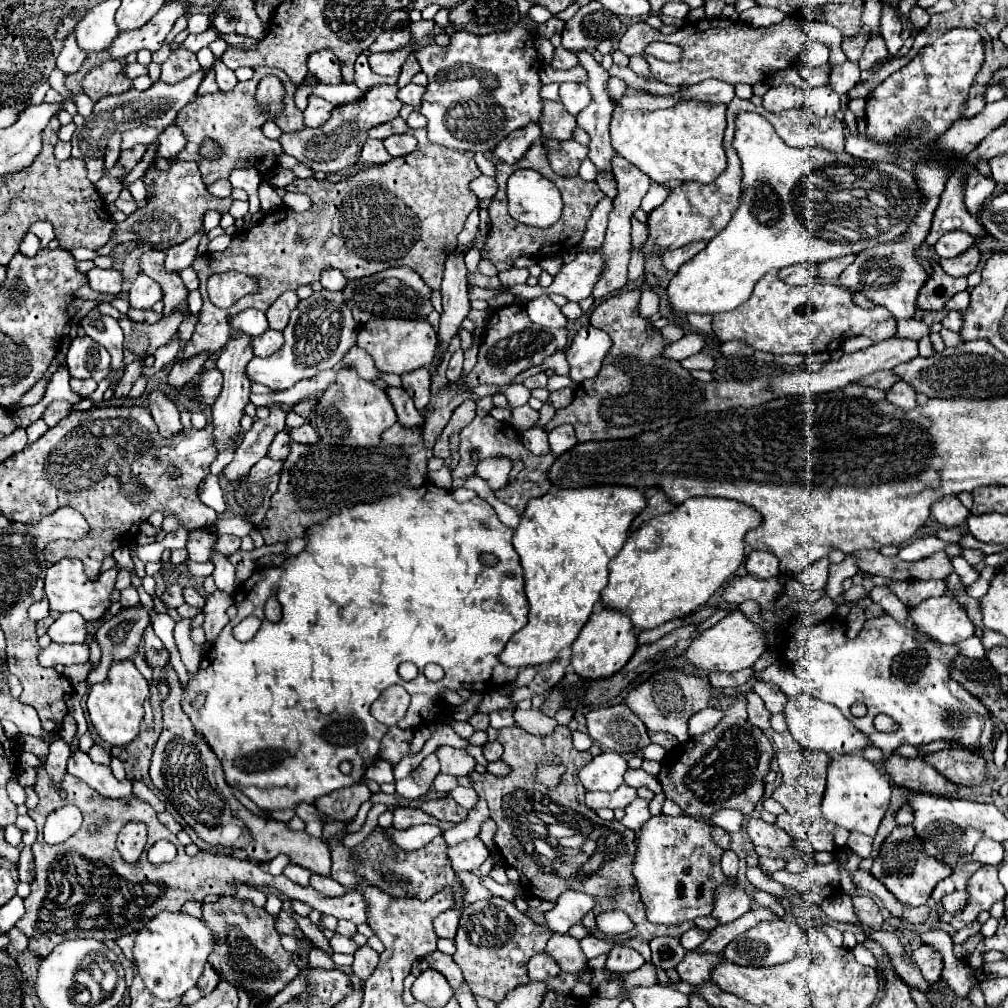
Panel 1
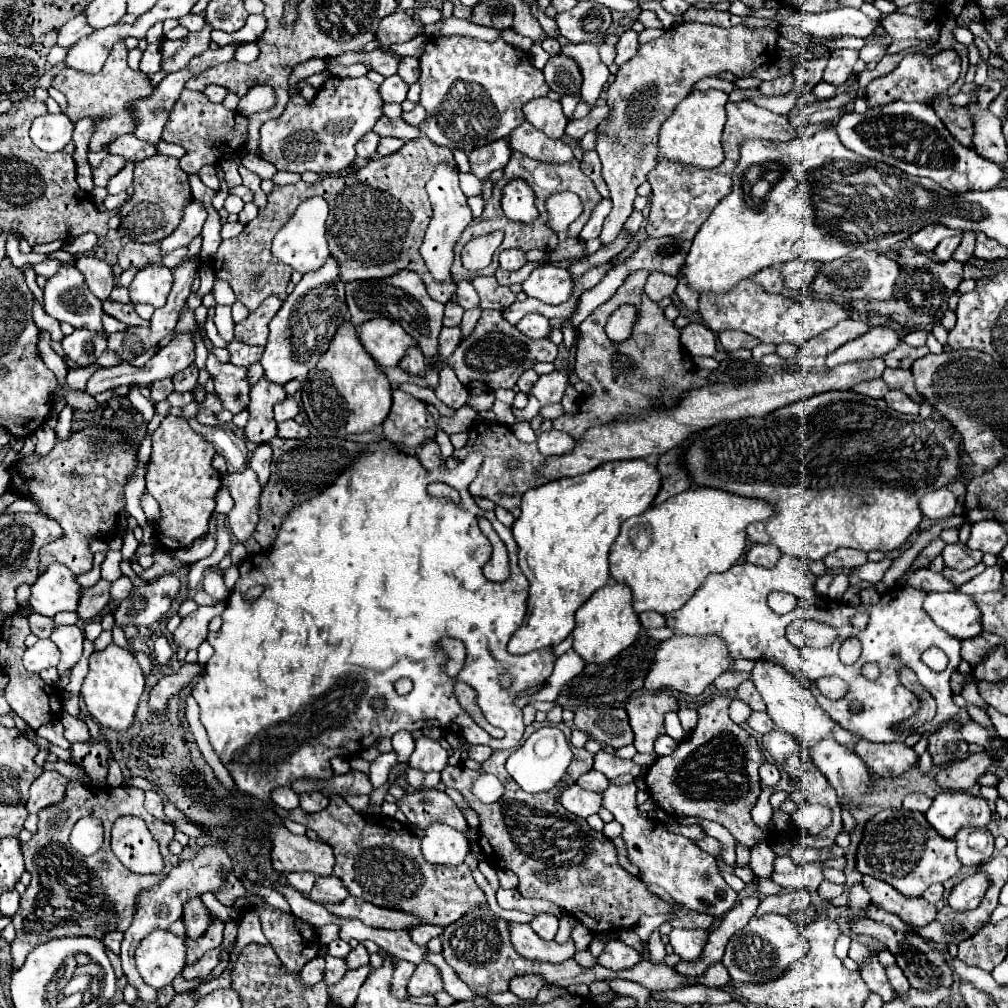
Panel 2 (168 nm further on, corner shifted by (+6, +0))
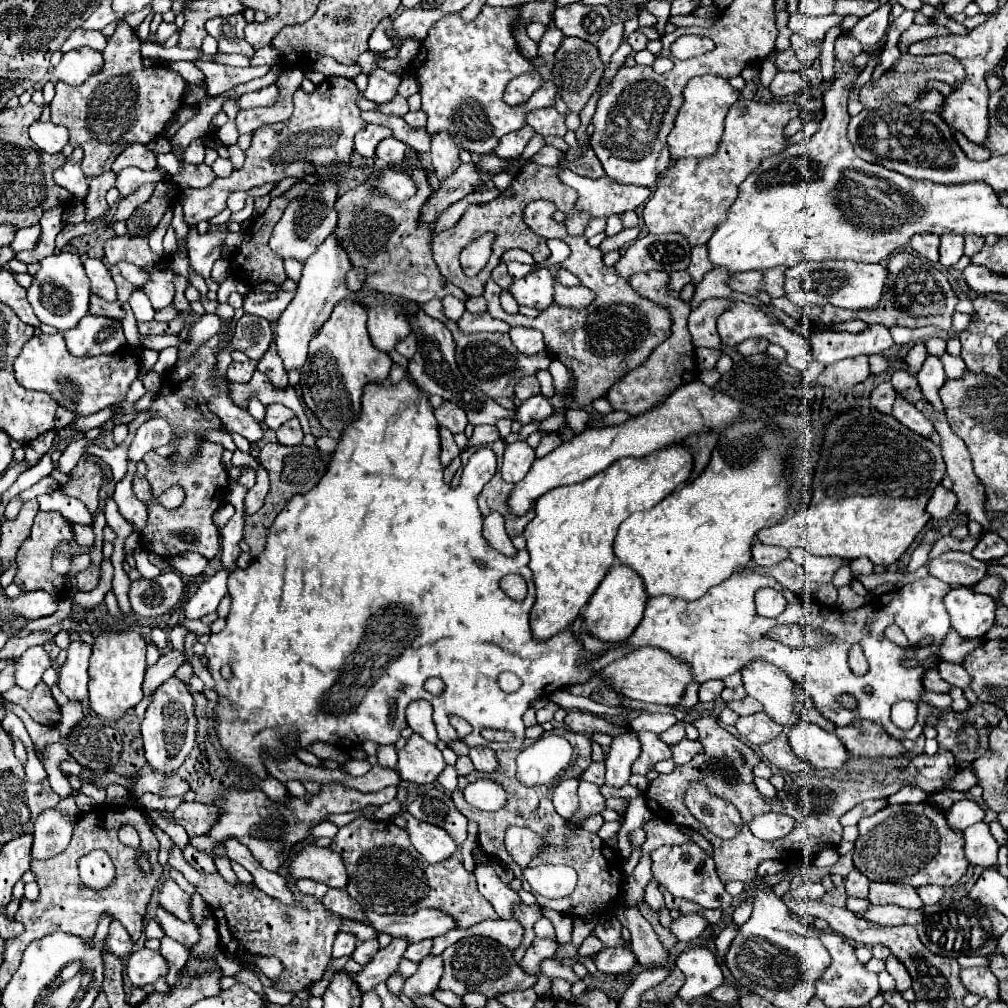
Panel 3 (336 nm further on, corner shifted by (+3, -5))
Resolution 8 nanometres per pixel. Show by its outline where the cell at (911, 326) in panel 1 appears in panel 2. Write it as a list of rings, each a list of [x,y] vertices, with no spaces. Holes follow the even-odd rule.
[[[871,327],[865,335],[847,341],[841,345],[841,349],[829,353],[825,357],[825,367],[833,369],[845,361],[861,361],[861,359],[873,359],[873,357],[883,357],[885,353],[893,351],[901,343],[901,337],[897,331],[891,327]]]

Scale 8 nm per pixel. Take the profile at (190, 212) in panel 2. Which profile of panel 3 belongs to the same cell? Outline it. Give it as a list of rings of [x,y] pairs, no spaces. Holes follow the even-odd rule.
[[[326,78],[322,84],[318,84],[314,88],[314,92],[306,94],[304,90],[296,90],[294,92],[294,114],[286,120],[286,122],[278,122],[278,124],[266,124],[262,128],[258,128],[252,134],[252,144],[250,148],[244,152],[246,160],[242,164],[242,168],[232,170],[232,174],[228,178],[216,178],[210,186],[194,190],[188,188],[180,194],[180,204],[184,208],[184,222],[188,226],[196,226],[202,220],[210,220],[216,214],[220,214],[226,208],[226,198],[236,192],[236,190],[250,190],[254,186],[262,186],[266,182],[280,182],[288,176],[304,176],[304,160],[310,160],[314,164],[316,170],[320,168],[330,168],[336,162],[348,162],[352,158],[354,146],[352,146],[352,138],[354,134],[360,130],[360,126],[364,126],[364,120],[360,118],[360,108],[356,106],[356,98],[362,92],[356,88],[356,84],[348,78]]]

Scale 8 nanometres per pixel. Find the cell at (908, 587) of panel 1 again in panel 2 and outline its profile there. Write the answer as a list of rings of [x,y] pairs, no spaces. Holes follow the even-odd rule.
[[[999,565],[987,567],[983,573],[979,573],[977,577],[973,577],[965,585],[958,587],[959,593],[965,593],[965,595],[979,595],[979,593],[993,591],[993,589],[1001,589],[1001,567]]]

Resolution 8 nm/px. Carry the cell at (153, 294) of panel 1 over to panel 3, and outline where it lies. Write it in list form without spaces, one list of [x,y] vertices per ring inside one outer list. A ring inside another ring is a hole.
[[[158,266],[152,272],[150,282],[144,286],[154,308],[166,308],[174,300],[174,272],[170,266]]]

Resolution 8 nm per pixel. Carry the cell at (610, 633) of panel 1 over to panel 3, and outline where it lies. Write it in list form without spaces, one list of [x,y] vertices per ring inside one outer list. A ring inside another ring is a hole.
[[[614,564],[600,582],[600,586],[596,588],[596,592],[592,594],[588,606],[584,608],[584,628],[602,642],[610,642],[610,644],[624,642],[632,634],[632,630],[636,630],[636,626],[640,624],[644,616],[646,600],[648,596],[640,574],[628,566]]]

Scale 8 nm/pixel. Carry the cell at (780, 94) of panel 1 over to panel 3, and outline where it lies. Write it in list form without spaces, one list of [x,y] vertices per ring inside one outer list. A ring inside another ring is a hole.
[[[776,74],[770,84],[770,92],[774,96],[788,96],[800,92],[804,84],[806,84],[804,74]]]

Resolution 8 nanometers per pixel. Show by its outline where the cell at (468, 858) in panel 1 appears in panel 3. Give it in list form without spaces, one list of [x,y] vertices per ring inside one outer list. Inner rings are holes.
[[[404,812],[406,818],[406,832],[412,842],[412,846],[428,860],[428,862],[440,862],[444,858],[450,858],[456,852],[456,842],[450,838],[450,834],[434,824],[422,822],[414,818],[412,814]]]

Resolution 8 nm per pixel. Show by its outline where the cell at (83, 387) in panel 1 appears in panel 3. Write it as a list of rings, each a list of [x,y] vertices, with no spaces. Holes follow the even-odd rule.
[[[206,314],[202,316],[198,322],[192,324],[186,340],[182,340],[180,344],[180,356],[186,356],[186,354],[192,354],[196,352],[196,346],[204,340],[204,338],[210,338],[212,334],[216,334],[216,330],[220,330],[220,322],[222,318],[218,318],[216,314]]]

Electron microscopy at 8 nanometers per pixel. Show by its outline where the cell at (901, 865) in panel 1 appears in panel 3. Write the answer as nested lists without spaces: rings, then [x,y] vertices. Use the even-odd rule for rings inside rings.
[[[930,802],[894,804],[858,822],[860,836],[854,848],[854,866],[874,882],[904,882],[914,888],[922,884],[954,886],[968,870],[964,856],[964,834],[954,832],[940,806]]]

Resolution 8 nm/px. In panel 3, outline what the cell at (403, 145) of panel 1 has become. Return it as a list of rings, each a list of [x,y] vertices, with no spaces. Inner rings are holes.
[[[384,138],[378,144],[376,158],[380,164],[396,164],[406,156],[406,150],[408,150],[408,146],[404,142],[400,142],[396,138]]]

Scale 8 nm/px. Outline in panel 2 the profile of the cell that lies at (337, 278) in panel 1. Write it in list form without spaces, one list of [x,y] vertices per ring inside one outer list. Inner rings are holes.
[[[311,197],[307,201],[303,201],[297,207],[297,213],[293,215],[293,219],[275,235],[273,239],[273,255],[291,265],[295,271],[299,273],[309,273],[309,271],[317,271],[325,265],[325,261],[329,259],[329,249],[327,249],[327,239],[325,239],[325,219],[327,219],[327,203],[321,197]]]

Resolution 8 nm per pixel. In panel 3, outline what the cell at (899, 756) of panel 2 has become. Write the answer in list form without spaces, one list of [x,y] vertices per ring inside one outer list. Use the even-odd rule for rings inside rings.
[[[854,718],[848,726],[840,726],[834,730],[842,740],[850,754],[880,758],[880,756],[900,756],[904,754],[904,746],[884,732],[882,726],[870,720]]]

